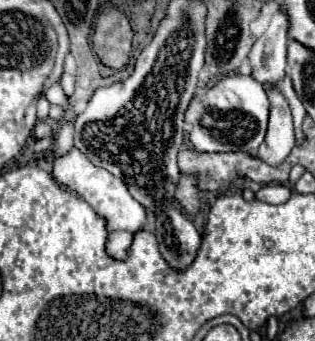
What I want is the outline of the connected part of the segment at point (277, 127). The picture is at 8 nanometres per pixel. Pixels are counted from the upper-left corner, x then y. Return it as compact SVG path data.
M263 85L271 101L269 109L269 127L263 145L259 147L259 157L269 165L279 165L287 159L295 145L293 117L287 99L283 97L279 85Z

